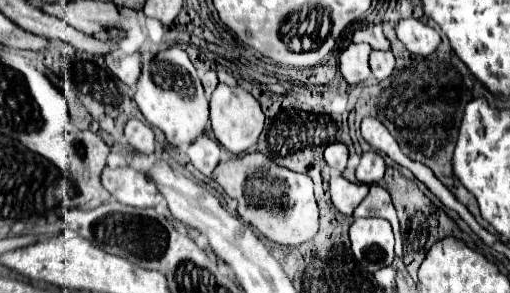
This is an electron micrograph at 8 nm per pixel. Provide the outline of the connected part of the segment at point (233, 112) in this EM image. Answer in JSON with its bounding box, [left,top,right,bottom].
[209,83,265,155]

